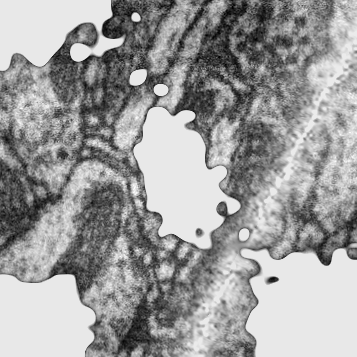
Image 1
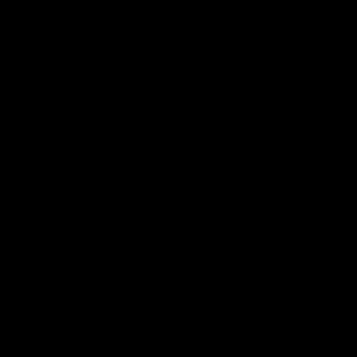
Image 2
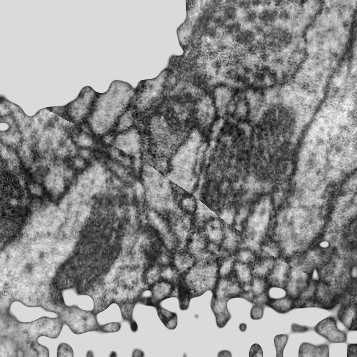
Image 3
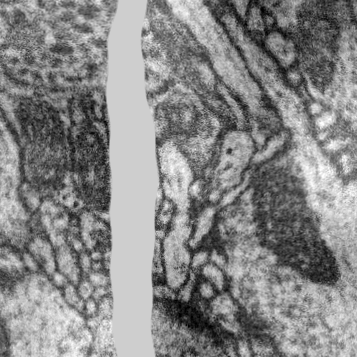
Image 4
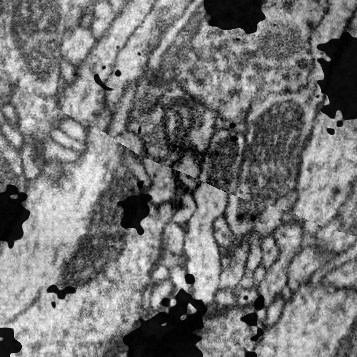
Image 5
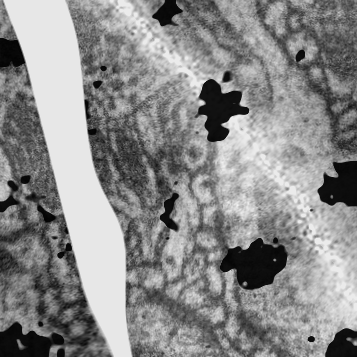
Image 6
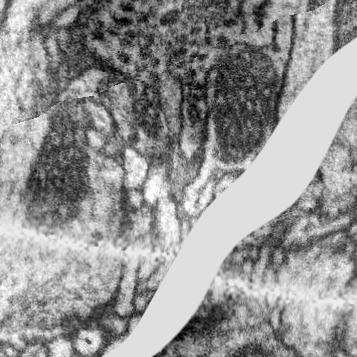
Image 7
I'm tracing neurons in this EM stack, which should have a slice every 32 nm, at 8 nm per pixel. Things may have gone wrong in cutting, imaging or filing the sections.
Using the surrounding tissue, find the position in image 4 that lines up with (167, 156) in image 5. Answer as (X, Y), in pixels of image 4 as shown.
(192, 153)

